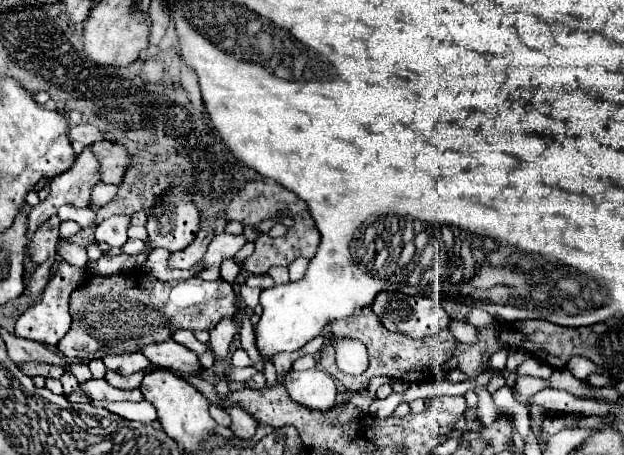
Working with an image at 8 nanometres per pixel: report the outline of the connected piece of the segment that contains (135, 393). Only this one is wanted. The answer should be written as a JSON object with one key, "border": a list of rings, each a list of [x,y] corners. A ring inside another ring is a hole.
{"border":[[[91,379],[81,389],[97,403],[109,403],[109,401],[141,401],[143,395],[139,389],[115,389],[105,379]]]}

